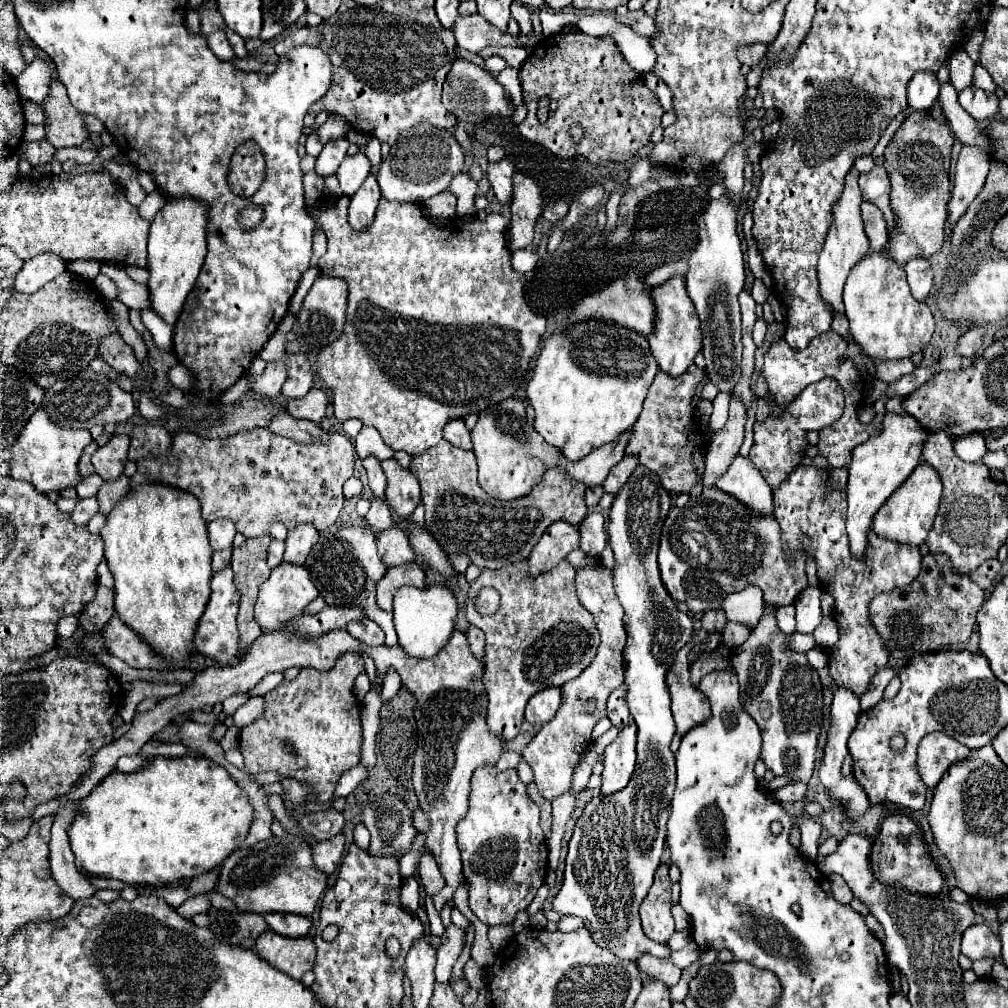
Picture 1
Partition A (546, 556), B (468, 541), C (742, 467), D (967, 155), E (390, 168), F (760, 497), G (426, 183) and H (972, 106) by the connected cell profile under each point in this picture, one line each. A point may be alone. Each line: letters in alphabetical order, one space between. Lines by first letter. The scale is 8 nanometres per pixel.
A
B
C F
D
E G
H

